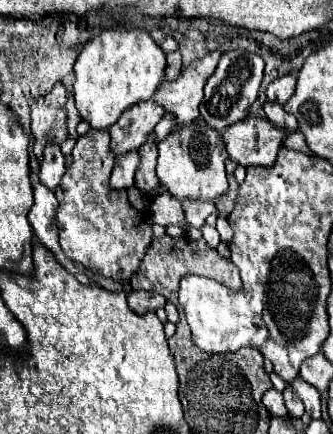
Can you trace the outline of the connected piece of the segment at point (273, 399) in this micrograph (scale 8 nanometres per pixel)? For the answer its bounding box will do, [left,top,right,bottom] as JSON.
[262,388,288,418]

